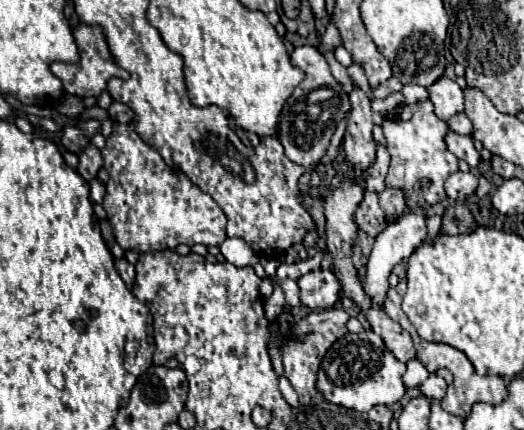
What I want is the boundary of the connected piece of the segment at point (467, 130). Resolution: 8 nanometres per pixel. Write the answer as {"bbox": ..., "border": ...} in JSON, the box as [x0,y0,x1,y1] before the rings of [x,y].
{"bbox":[448,113,472,135],"border":[[[458,113],[456,117],[452,117],[448,121],[448,127],[460,135],[470,135],[472,133],[472,123],[468,121],[468,117],[464,117],[464,113]]]}

